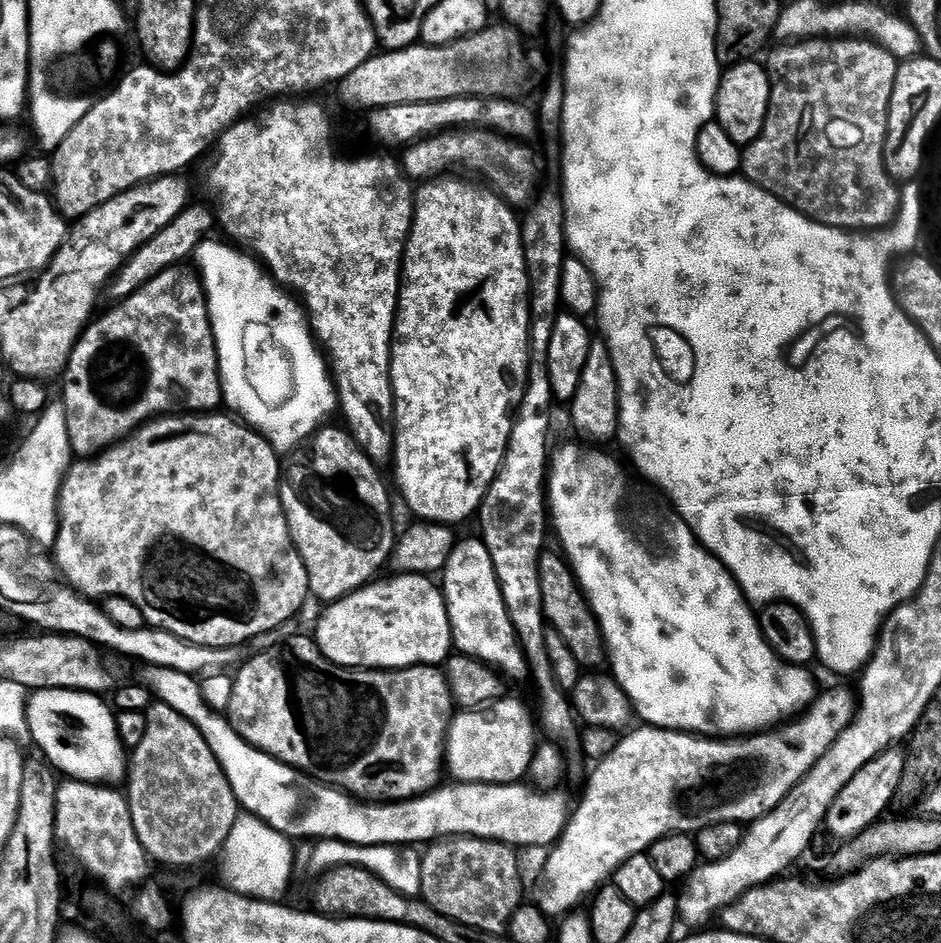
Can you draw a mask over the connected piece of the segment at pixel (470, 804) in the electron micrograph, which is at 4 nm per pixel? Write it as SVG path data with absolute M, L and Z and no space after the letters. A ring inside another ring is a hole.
M450 782L434 788L412 800L369 804L357 802L353 797L348 802L348 836L344 841L352 845L422 846L442 839L473 838L497 840L512 848L518 846L555 845L570 819L570 804L562 790L543 793L522 782L514 784L459 783Z

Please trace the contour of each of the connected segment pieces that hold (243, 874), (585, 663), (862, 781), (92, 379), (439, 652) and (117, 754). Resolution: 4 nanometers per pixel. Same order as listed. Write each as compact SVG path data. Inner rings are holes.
M237 822L225 841L222 858L222 878L225 887L256 900L280 902L285 899L294 868L293 841L268 825L259 825L258 831L244 822Z
M551 550L545 551L540 557L538 566L538 582L542 586L542 606L544 619L550 628L562 636L562 641L569 647L581 669L600 670L609 659L608 645L604 642L604 634L600 623L592 613L584 592L580 589L580 581L563 555L555 556Z
M900 746L890 747L882 754L878 754L878 758L866 762L866 766L862 766L862 770L858 770L858 774L854 774L854 778L850 778L846 786L842 786L842 794L834 798L828 811L826 832L828 828L830 835L837 836L840 842L847 842L862 834L862 830L877 823L887 813L884 811L890 806L893 807L905 766L906 752Z
M188 266L168 268L162 274L150 278L150 282L146 282L146 286L142 286L137 292L130 294L125 300L112 306L116 308L110 309L105 316L97 315L88 327L80 333L80 339L77 340L72 356L68 360L68 367L62 373L62 381L64 380L62 403L68 419L68 433L72 443L72 451L77 457L95 458L100 453L107 452L109 448L127 440L133 432L161 416L169 414L212 414L219 409L216 407L221 407L220 359L216 353L216 339L212 333L212 323L208 317L208 298L204 294L203 279L191 267L189 268Z
M395 575L389 580L377 578L325 607L328 609L316 624L314 639L331 664L343 668L413 668L419 664L440 666L453 655L448 603L437 581L427 575Z
M74 690L33 691L28 698L28 725L32 744L40 747L43 759L51 764L57 773L73 780L84 780L87 784L116 786L126 776L126 749L118 738L116 717L107 703L103 704L99 695Z

